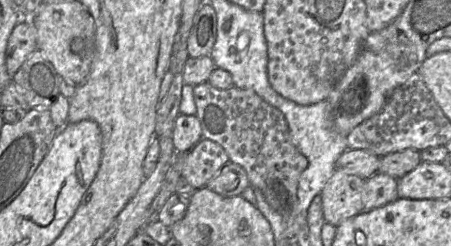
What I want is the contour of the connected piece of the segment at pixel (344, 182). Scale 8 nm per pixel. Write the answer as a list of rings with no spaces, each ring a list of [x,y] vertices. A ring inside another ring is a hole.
[[[336,169],[320,193],[325,222],[337,227],[362,212],[364,184],[365,179]]]

